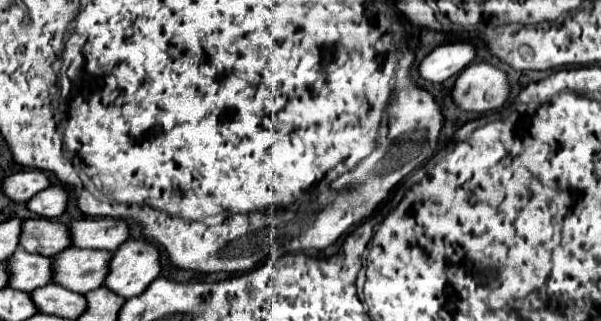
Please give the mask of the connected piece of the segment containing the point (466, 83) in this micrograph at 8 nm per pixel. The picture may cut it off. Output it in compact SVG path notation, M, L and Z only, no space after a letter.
M473 63L457 77L453 101L465 111L483 113L503 107L509 91L507 73L489 63Z

